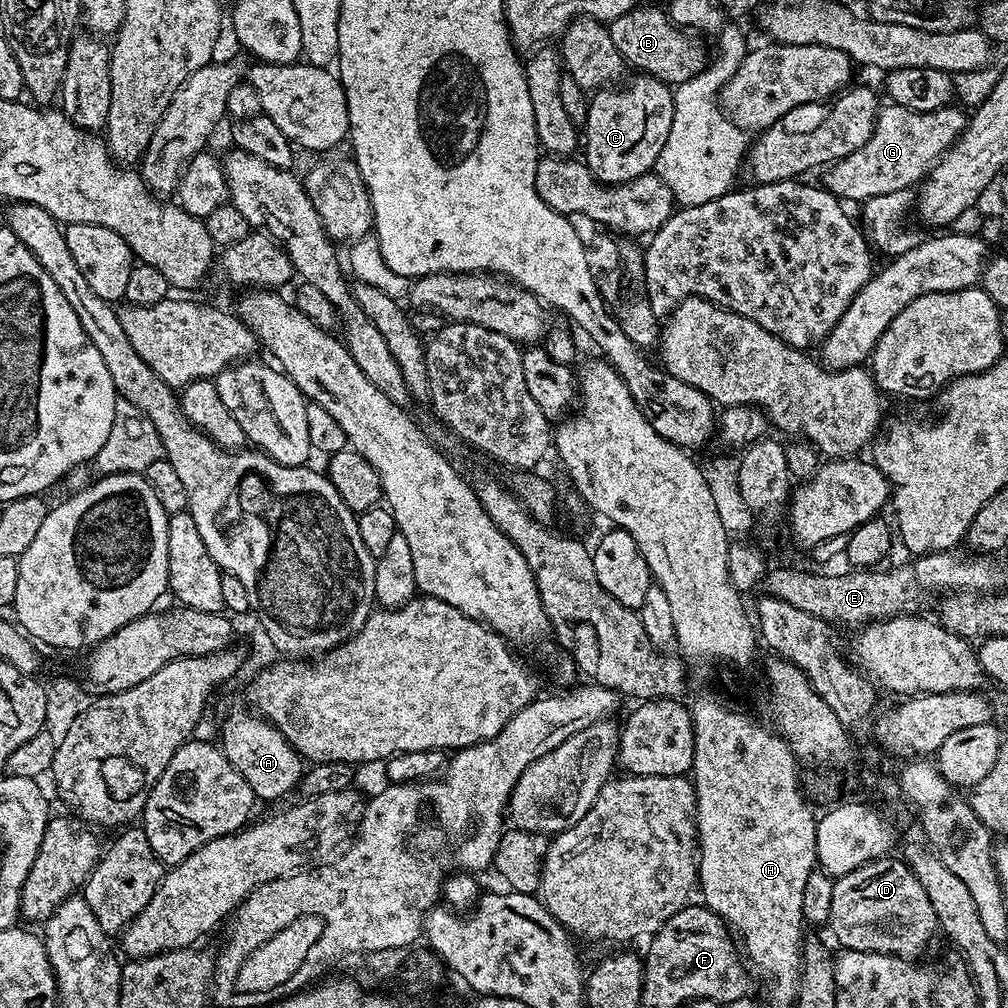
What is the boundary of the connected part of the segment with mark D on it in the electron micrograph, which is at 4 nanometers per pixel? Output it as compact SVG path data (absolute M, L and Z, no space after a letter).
M884 855L879 860L872 860L860 868L850 870L844 876L835 877L827 927L832 928L832 936L841 944L841 949L849 952L877 952L916 962L927 950L928 943L938 936L934 906L930 906L930 898L926 898L922 882L914 878L903 859L891 858L891 855Z

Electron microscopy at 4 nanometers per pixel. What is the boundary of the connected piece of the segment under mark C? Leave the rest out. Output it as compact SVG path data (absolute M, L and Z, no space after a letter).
M643 74L633 75L633 80L625 88L617 87L615 90L600 90L595 93L588 101L588 113L582 125L582 155L583 163L587 164L592 171L594 179L599 180L602 184L625 184L639 176L649 175L655 169L658 154L662 154L662 146L666 146L666 138L670 138L670 126L674 122L674 98L672 97L673 89L669 85L663 84L658 78L645 76Z

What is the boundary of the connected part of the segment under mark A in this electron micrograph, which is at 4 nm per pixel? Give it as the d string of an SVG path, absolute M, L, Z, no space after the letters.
M236 712L225 718L219 740L225 758L246 782L250 782L250 790L254 790L257 801L280 800L287 792L295 793L306 771L305 761L270 721L248 712Z

